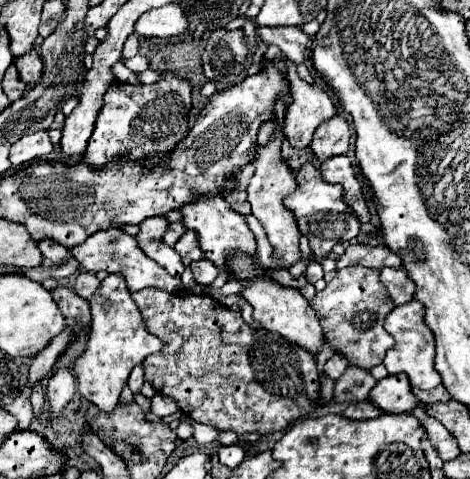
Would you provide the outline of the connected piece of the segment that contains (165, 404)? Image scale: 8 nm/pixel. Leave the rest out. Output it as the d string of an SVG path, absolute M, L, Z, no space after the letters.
M156 393L151 399L151 410L160 418L176 412L183 413L173 399L161 393Z

